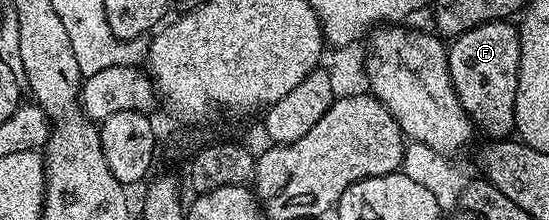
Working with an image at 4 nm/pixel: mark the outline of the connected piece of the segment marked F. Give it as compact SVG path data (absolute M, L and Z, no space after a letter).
M493 19L457 36L448 47L448 65L456 97L470 122L490 141L505 139L515 130L514 110L522 42L518 27L512 24L505 19Z

